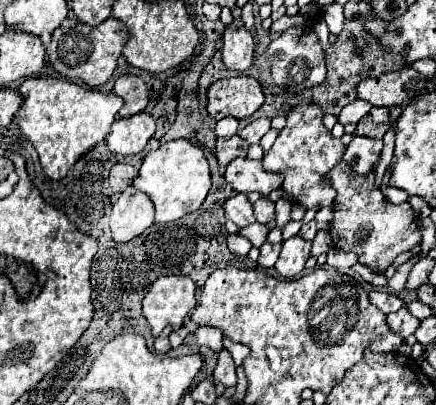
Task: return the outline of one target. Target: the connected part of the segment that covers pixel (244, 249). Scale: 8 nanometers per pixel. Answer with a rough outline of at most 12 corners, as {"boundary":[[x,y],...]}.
{"boundary":[[242,235],[228,237],[228,249],[246,257],[252,243]]}

